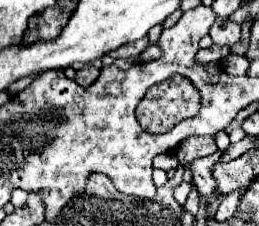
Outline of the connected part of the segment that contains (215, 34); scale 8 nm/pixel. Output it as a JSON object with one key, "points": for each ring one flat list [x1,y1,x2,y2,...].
{"points":[[217,19,209,35,215,45,233,47,237,41,241,41,241,27,237,23,227,23,227,19]]}

